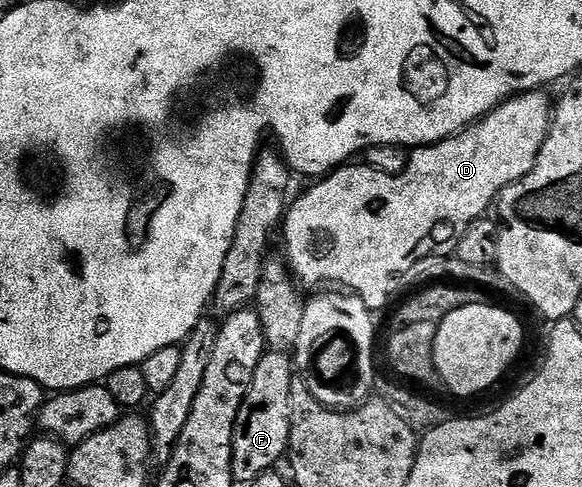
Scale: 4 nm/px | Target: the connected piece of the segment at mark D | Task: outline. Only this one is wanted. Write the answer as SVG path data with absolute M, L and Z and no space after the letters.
M545 90L525 91L522 95L511 95L504 103L499 103L494 110L489 111L483 119L476 123L471 123L456 135L451 135L448 139L441 139L438 143L432 143L428 147L416 147L410 151L410 160L404 169L404 173L399 175L389 175L388 173L380 173L376 169L367 167L361 162L354 161L349 165L335 167L329 175L319 178L315 187L310 187L298 200L291 202L286 208L284 222L280 227L280 235L286 238L286 252L284 258L290 268L290 274L303 288L314 287L310 289L318 289L326 285L337 285L339 288L345 289L347 292L360 296L371 309L379 309L390 299L390 286L394 283L397 275L402 275L405 271L410 271L417 265L418 259L426 259L429 255L446 255L457 252L460 237L464 237L464 229L468 229L468 225L472 221L483 218L487 214L486 211L495 206L498 194L508 185L512 185L516 181L520 181L520 177L524 177L532 169L532 165L536 165L540 149L544 145L544 141L550 132L550 120L552 118L552 99L546 96Z

